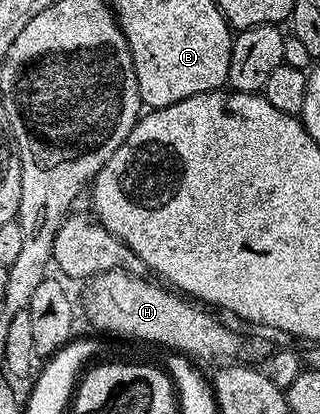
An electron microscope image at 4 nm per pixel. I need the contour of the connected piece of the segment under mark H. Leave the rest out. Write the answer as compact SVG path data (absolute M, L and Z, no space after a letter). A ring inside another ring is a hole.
M114 269L110 273L100 273L96 277L89 278L85 282L87 319L102 333L115 333L118 337L135 337L138 341L151 341L154 345L167 345L167 350L179 351L195 360L218 361L214 363L260 363L273 352L274 345L268 340L246 340L240 334L220 323L214 316L202 311L201 306L144 280L146 279L143 276L124 273L120 269Z

